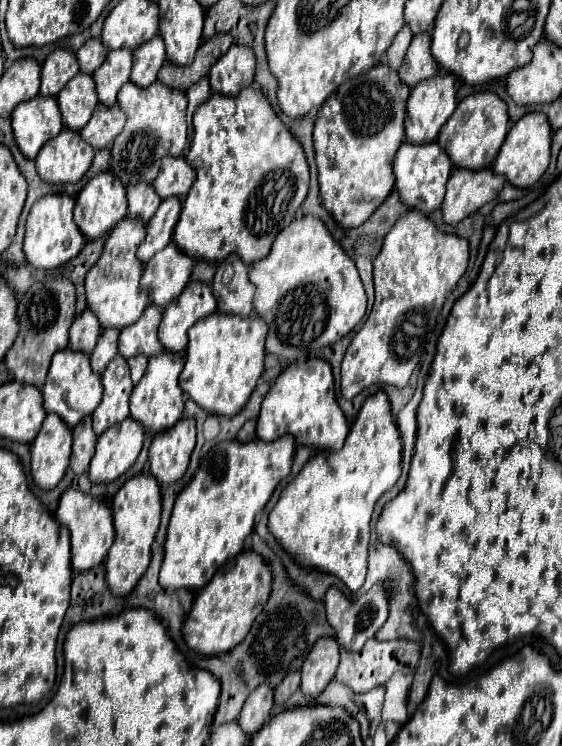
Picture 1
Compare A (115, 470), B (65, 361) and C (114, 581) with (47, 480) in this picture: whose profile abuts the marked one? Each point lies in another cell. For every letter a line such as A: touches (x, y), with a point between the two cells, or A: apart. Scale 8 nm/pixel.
A: apart
B: touches (61, 418)
C: apart

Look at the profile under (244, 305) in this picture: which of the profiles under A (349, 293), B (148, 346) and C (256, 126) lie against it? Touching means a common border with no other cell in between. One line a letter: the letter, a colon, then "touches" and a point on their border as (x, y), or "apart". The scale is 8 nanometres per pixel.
A: touches (254, 290)
B: apart
C: touches (235, 254)

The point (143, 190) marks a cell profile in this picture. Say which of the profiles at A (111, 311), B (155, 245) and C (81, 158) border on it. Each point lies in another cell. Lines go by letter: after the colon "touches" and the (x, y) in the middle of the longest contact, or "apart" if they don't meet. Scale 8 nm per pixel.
A: touches (136, 220)
B: touches (154, 212)
C: apart

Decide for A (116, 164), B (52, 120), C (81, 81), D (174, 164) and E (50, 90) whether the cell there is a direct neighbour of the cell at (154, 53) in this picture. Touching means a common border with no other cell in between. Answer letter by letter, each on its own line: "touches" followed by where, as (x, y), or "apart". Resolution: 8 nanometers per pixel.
A: touches (142, 86)
B: apart
C: apart
D: apart
E: apart

